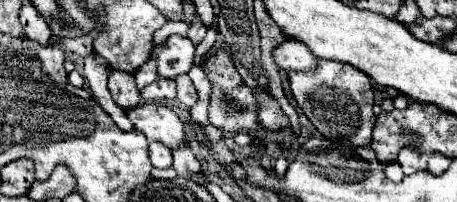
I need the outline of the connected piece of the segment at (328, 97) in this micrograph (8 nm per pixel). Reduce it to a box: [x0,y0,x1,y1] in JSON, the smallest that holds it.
[289,60,373,146]

